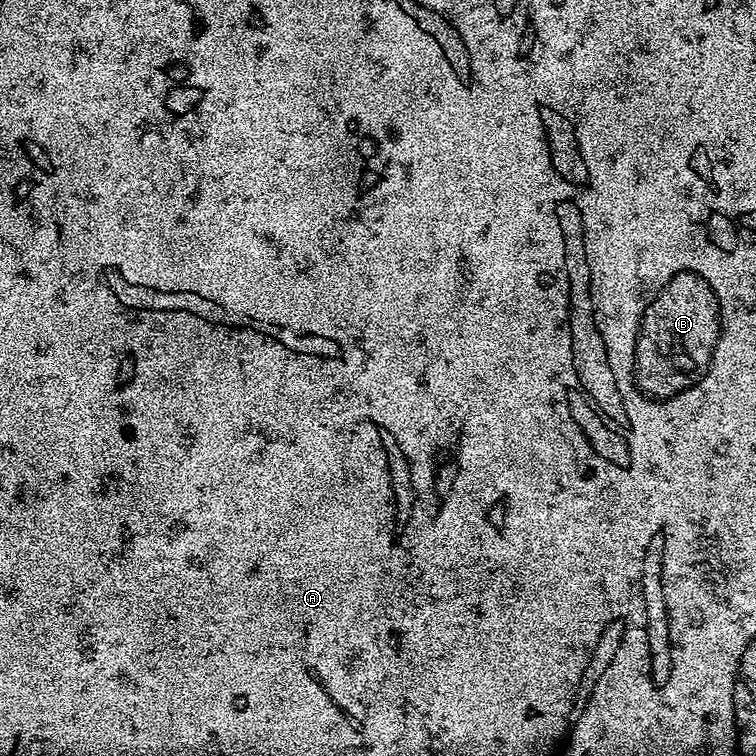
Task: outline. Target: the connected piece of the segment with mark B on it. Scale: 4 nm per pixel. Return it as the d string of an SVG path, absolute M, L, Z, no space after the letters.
M677 272L665 288L652 299L640 322L640 338L636 341L636 370L639 387L649 398L667 398L684 391L689 383L704 375L716 344L720 340L720 303L714 290L696 272Z

